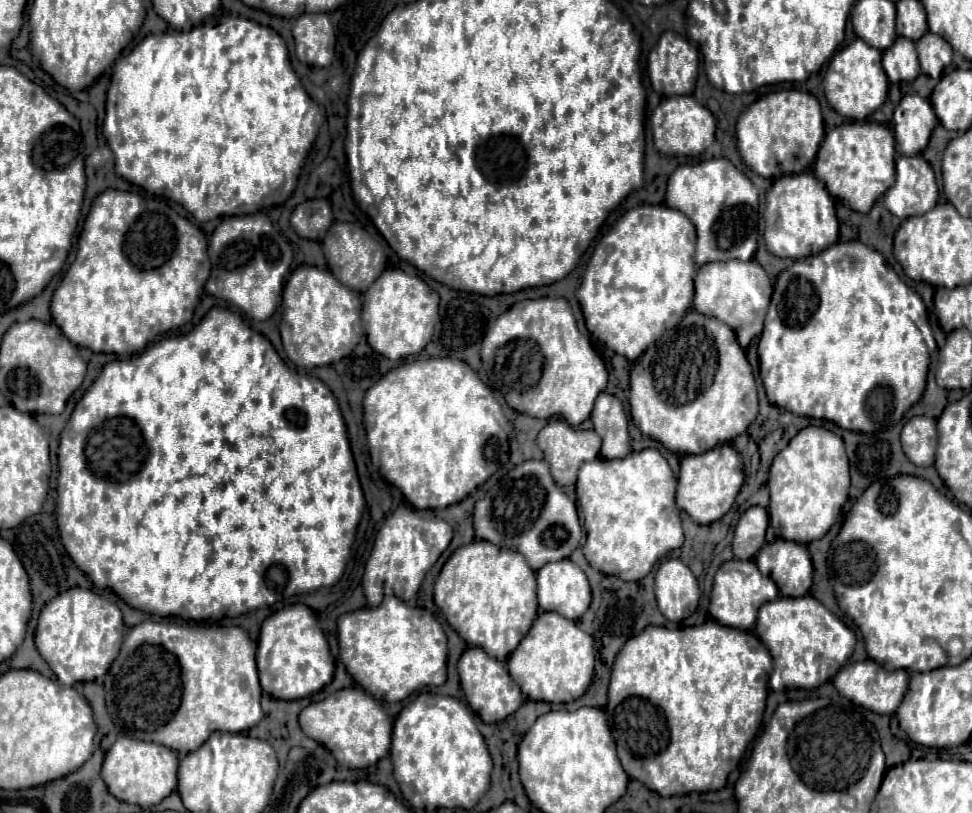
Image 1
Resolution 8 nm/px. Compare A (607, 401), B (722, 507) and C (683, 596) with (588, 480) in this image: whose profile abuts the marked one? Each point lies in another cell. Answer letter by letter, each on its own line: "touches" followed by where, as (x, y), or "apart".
A: touches (614, 458)
B: touches (674, 495)
C: touches (658, 563)

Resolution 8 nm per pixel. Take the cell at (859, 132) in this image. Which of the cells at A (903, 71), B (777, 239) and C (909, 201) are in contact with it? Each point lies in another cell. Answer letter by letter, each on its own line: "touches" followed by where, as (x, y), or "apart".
A: apart
B: touches (824, 185)
C: touches (894, 177)

